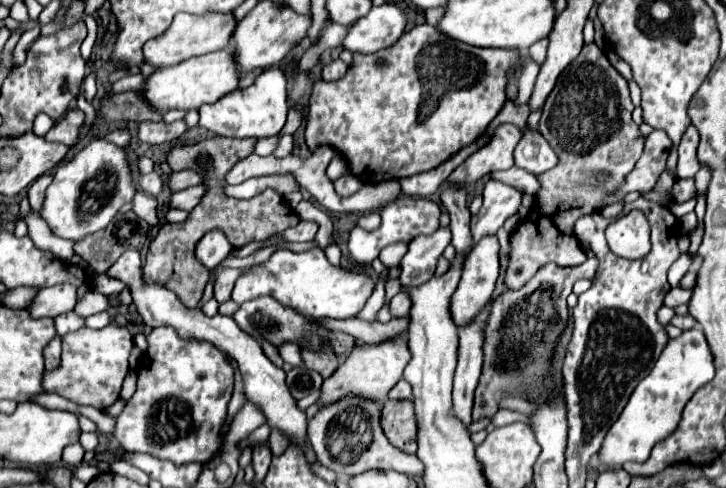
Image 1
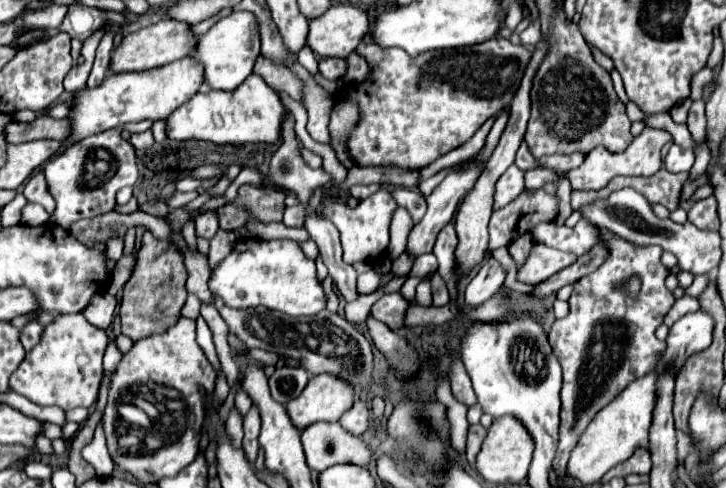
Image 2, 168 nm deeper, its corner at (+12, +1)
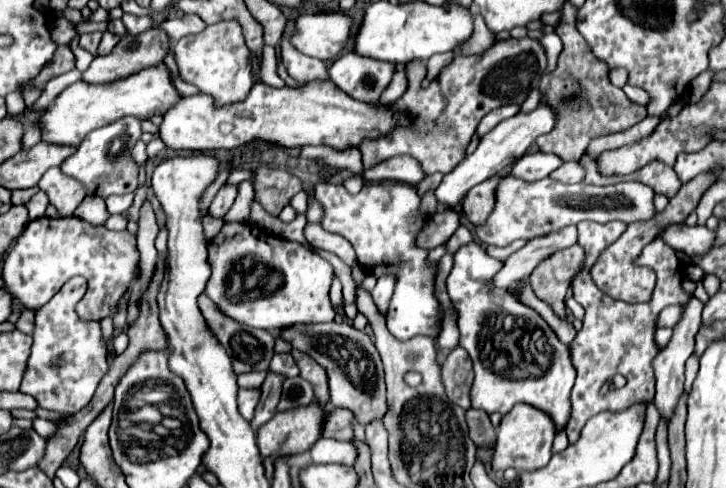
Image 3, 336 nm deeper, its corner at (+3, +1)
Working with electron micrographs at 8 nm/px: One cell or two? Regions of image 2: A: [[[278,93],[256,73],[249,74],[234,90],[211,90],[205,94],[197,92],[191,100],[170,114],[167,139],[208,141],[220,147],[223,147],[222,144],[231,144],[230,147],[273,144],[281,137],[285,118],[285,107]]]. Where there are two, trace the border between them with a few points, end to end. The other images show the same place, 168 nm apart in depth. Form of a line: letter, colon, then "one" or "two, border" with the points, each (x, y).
A: one

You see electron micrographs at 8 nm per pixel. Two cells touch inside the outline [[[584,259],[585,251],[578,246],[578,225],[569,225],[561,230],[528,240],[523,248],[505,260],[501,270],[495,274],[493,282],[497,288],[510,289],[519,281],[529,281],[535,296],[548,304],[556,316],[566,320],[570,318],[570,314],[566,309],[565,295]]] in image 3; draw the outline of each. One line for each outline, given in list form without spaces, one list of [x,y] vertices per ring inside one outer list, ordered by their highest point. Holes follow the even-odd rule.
[[[569,225],[561,230],[528,240],[523,248],[505,260],[501,270],[495,274],[493,278],[495,287],[513,288],[519,281],[524,282],[530,278],[531,272],[545,258],[573,245],[578,245],[578,225]]]
[[[581,246],[558,250],[541,261],[527,279],[535,296],[548,304],[554,314],[563,320],[570,318],[566,309],[567,289],[584,259],[585,251]]]

